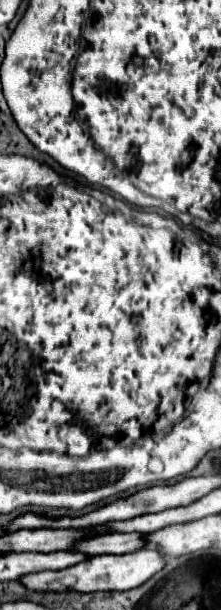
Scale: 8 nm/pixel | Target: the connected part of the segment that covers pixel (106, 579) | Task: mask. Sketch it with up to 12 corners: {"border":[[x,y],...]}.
{"border":[[156,549],[22,575],[30,591],[128,591],[164,567]]}

